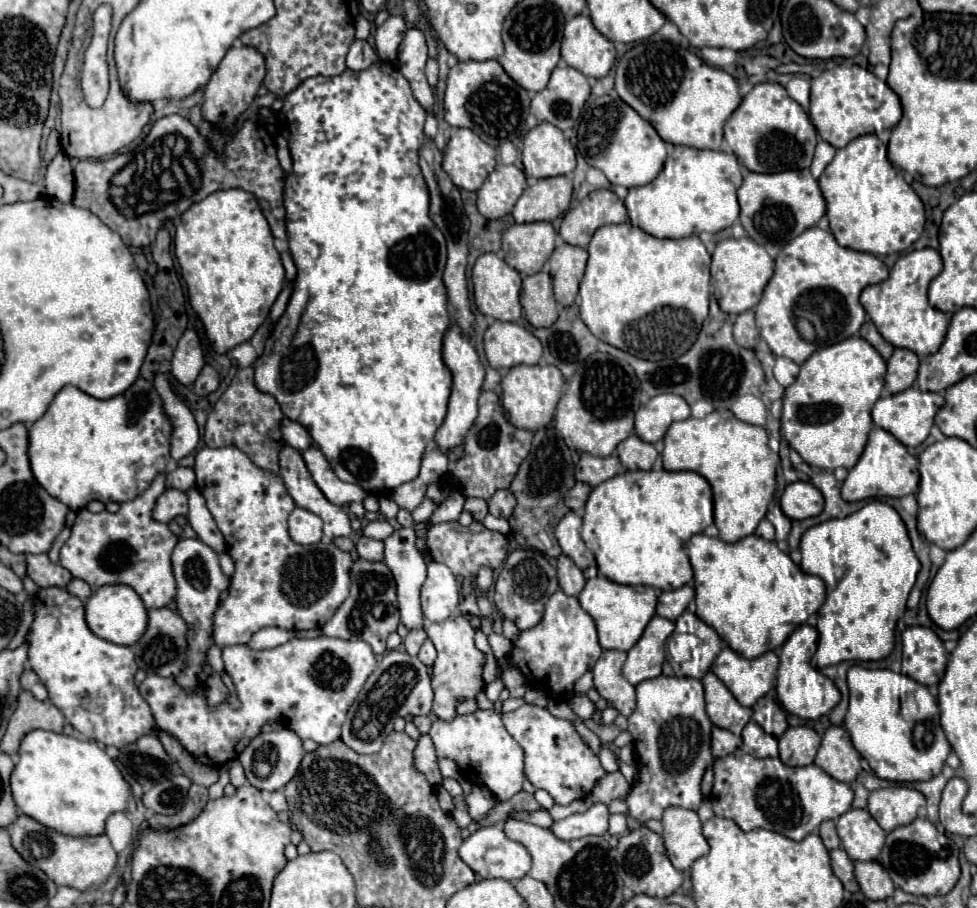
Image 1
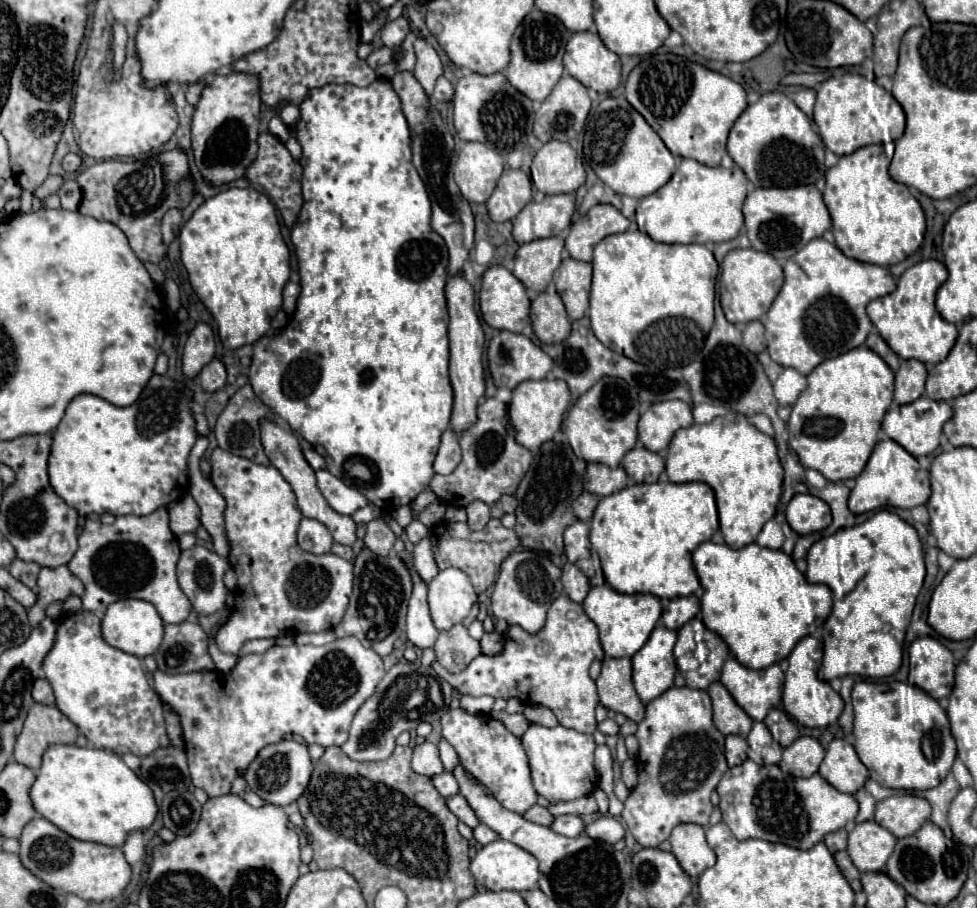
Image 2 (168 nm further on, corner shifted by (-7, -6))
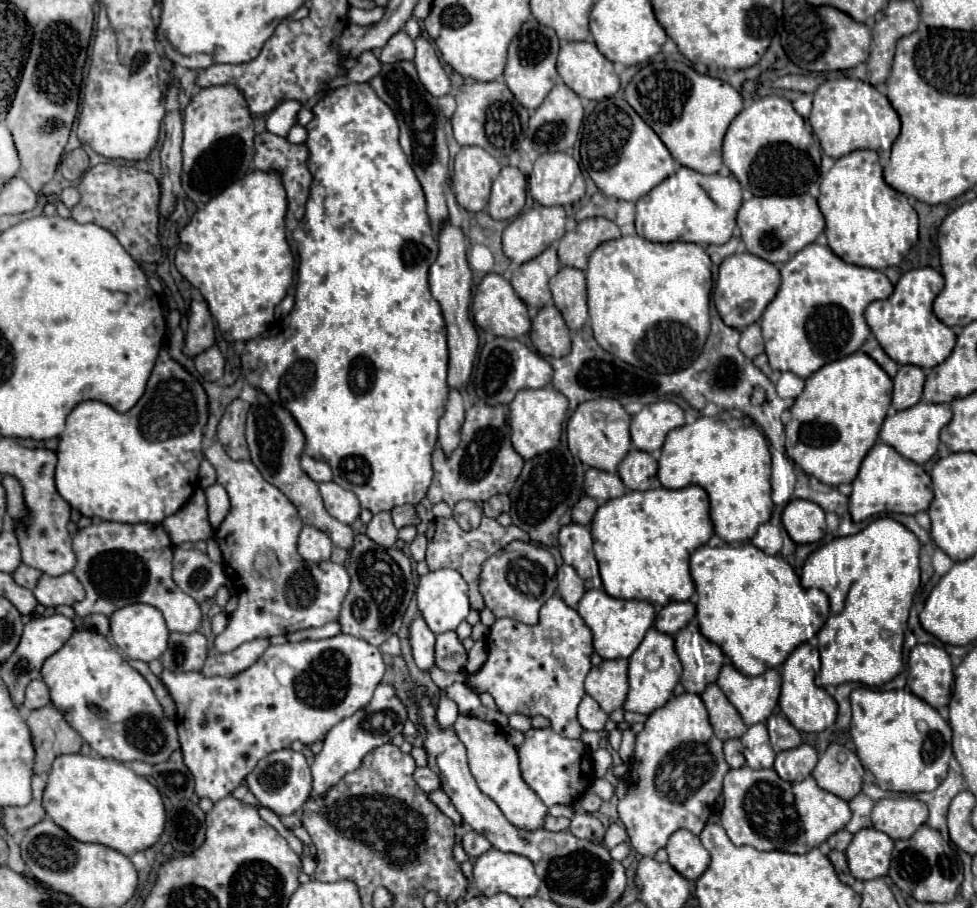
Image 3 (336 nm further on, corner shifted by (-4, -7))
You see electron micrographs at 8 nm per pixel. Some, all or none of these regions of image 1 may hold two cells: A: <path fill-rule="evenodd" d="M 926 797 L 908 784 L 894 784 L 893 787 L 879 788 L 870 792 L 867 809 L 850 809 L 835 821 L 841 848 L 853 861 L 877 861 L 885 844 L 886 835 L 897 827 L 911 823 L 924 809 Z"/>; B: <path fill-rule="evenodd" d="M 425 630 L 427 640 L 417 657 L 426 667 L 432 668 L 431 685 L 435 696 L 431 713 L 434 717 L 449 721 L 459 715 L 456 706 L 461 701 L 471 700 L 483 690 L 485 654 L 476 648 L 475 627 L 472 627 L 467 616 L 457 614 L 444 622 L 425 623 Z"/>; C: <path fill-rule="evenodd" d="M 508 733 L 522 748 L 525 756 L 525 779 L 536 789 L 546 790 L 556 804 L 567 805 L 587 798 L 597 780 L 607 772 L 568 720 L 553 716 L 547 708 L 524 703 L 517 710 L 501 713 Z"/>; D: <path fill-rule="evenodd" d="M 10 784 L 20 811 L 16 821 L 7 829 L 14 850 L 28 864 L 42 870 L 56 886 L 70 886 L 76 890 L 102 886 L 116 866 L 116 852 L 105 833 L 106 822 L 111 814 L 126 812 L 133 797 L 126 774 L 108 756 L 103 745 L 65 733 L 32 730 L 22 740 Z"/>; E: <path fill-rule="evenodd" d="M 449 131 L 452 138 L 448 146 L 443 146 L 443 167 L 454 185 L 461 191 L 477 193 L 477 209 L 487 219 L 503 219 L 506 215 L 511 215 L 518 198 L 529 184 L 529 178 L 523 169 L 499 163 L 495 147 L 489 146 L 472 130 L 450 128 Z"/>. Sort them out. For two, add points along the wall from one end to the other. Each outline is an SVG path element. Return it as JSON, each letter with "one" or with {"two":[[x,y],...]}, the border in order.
{"A":{"two":[[867,808],[868,813],[886,833]]},"B":{"two":[[427,639],[433,644],[436,653],[431,667]]},"C":"one","D":{"two":[[20,812],[30,815],[44,825],[66,835],[98,835],[104,833]]},"E":{"two":[[498,162],[486,177],[477,192]]}}

